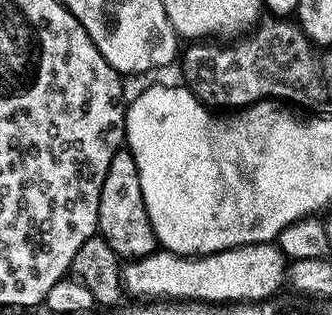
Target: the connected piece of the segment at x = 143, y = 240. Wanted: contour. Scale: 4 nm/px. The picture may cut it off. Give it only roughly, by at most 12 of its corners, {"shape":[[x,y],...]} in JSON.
{"shape":[[114,154],[99,235],[124,262],[158,250],[138,162]]}

